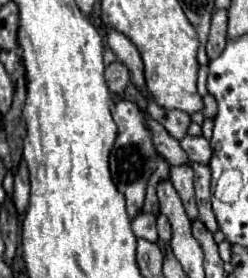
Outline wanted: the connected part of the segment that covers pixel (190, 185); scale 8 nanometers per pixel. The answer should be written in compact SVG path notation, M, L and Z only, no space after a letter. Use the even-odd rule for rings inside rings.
M180 164L180 166L172 166L170 168L170 180L174 184L174 188L178 190L184 208L188 212L190 220L198 218L198 208L196 208L196 200L194 200L194 172L188 164Z

